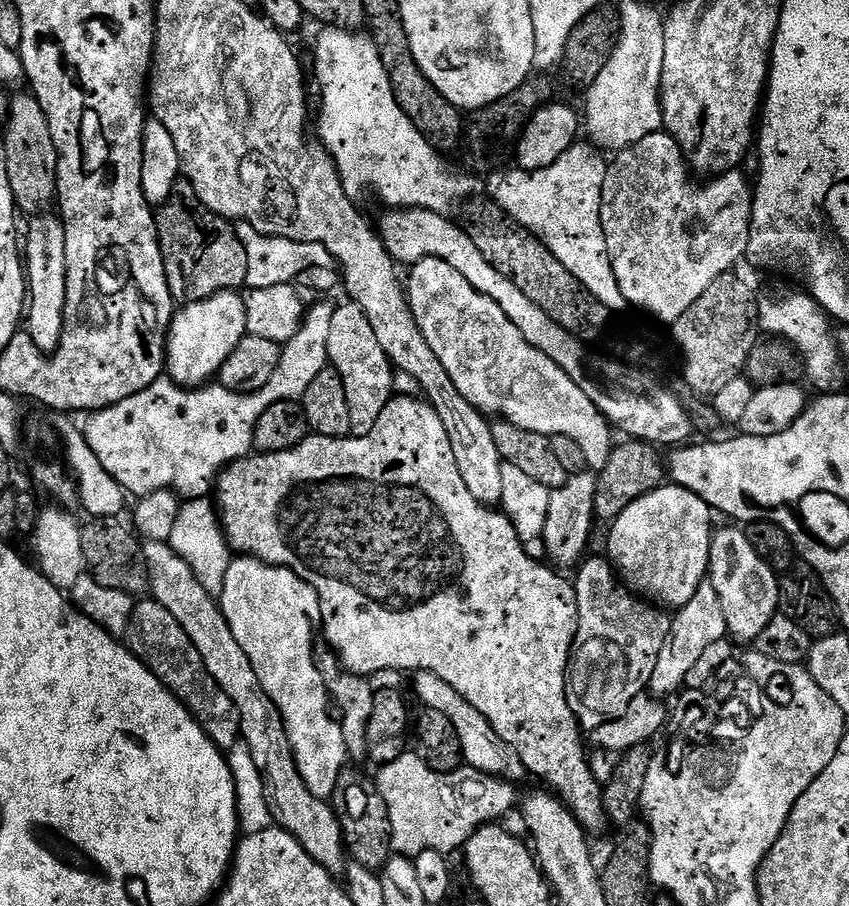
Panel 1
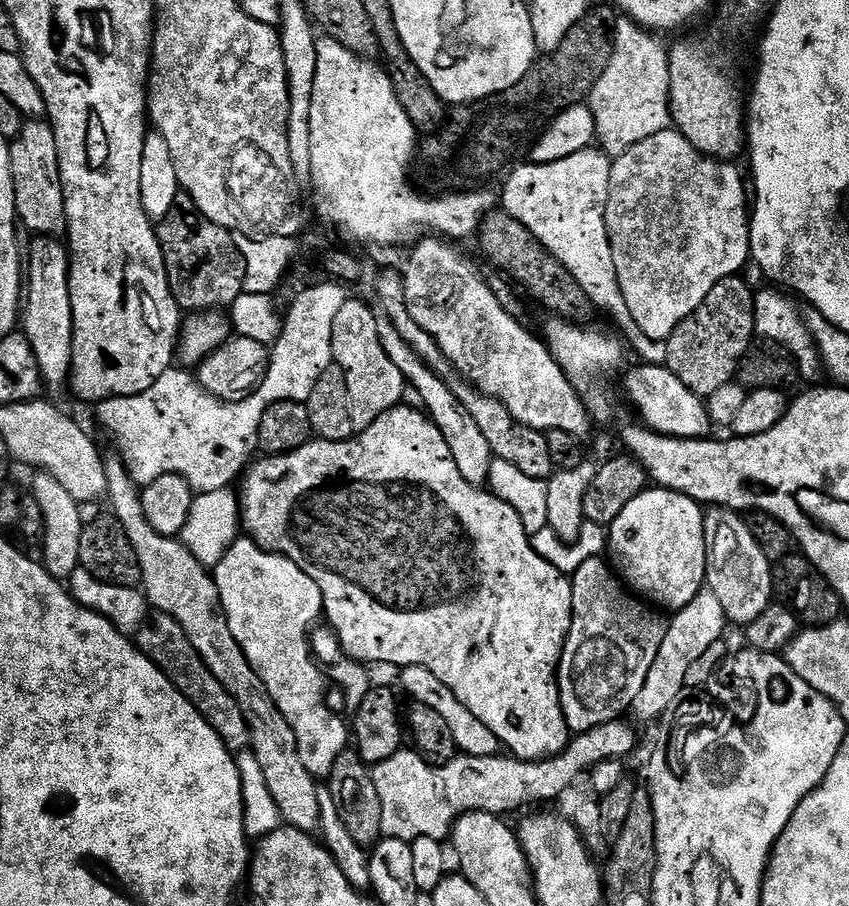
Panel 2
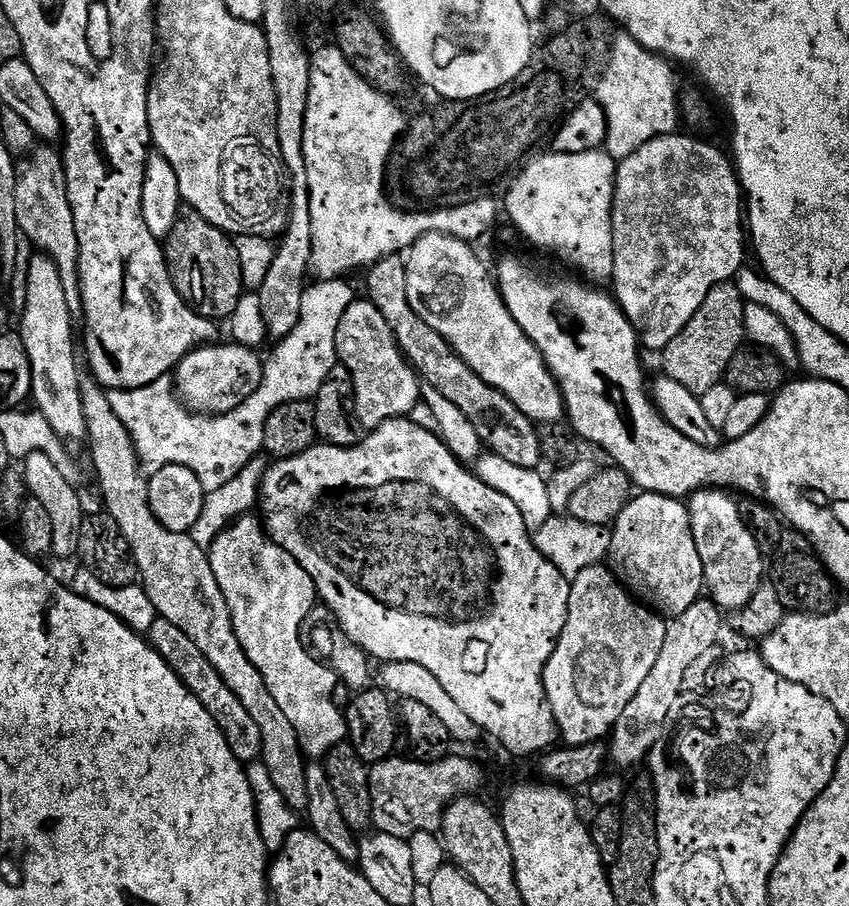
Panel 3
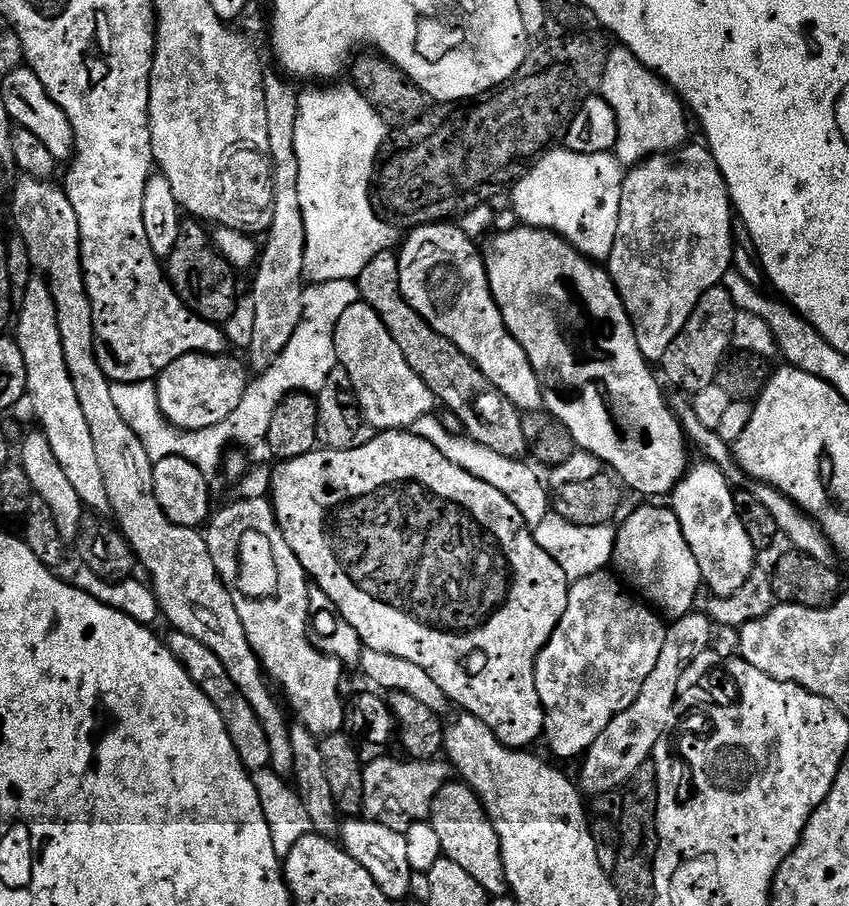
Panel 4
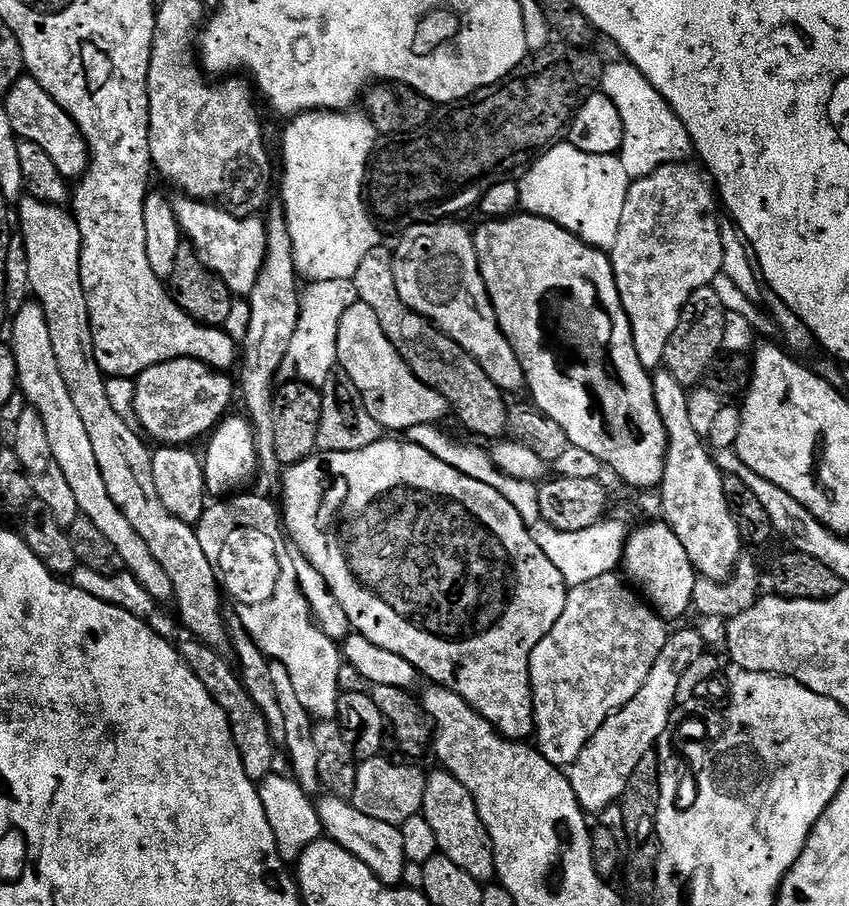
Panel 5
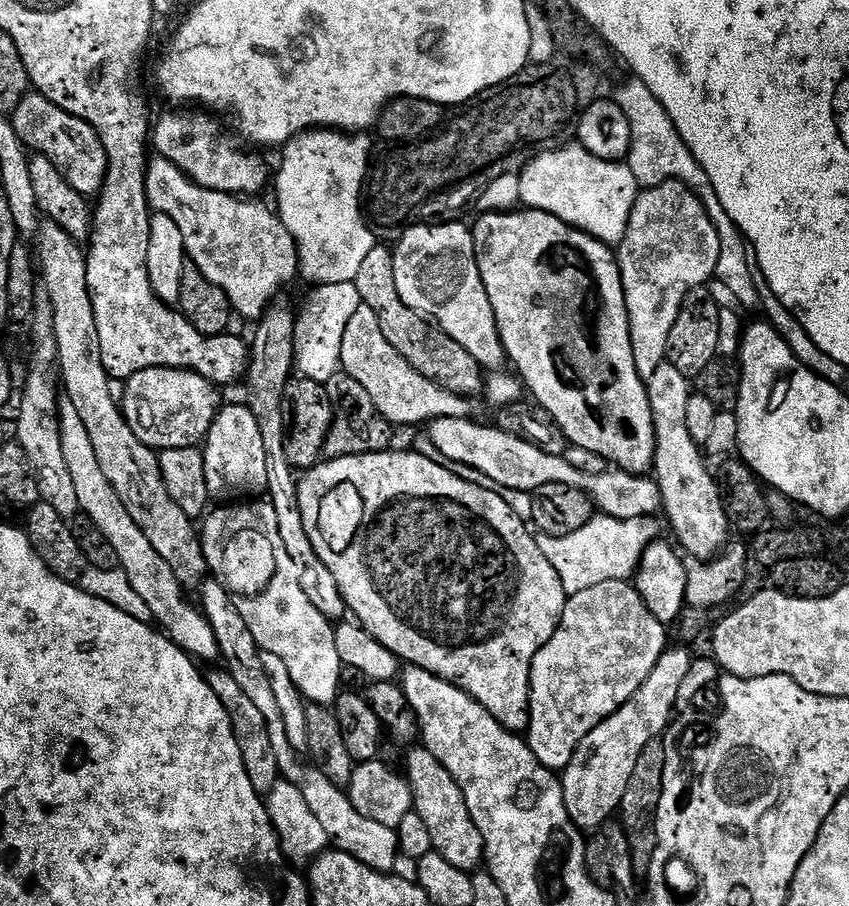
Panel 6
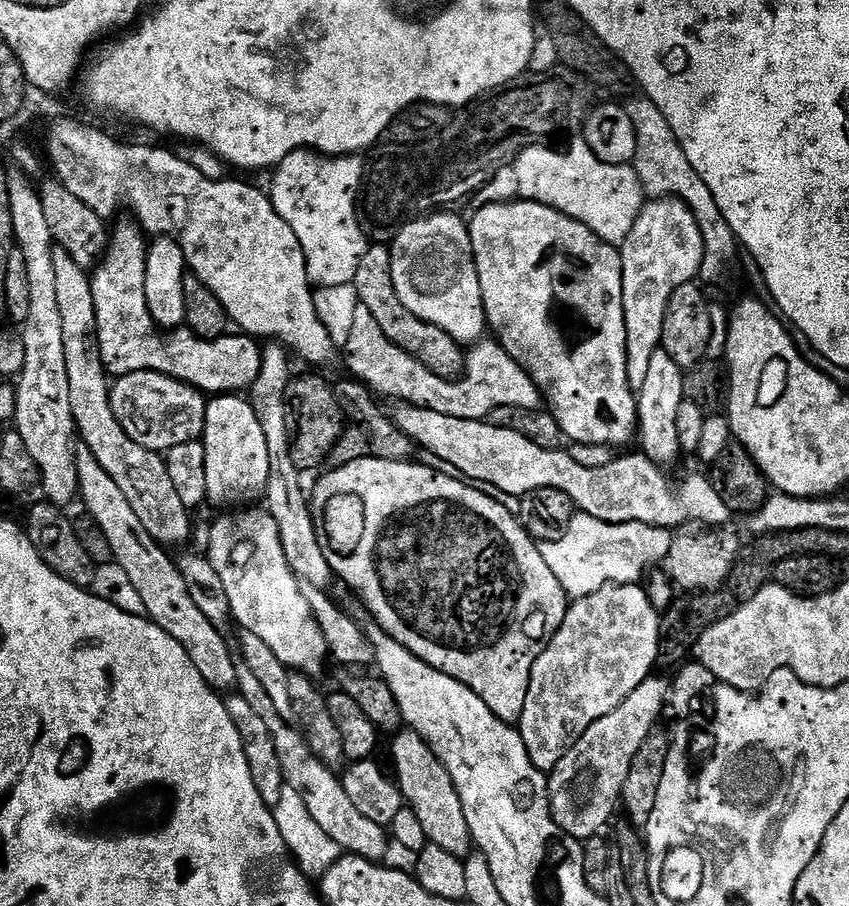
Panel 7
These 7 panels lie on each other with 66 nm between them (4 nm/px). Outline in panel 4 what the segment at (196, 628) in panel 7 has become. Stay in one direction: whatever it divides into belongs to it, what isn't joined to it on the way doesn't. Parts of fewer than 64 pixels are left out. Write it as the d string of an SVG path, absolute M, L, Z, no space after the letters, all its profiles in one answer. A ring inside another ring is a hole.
M34 278L26 286L24 296L18 301L18 315L14 320L14 339L22 350L22 362L26 362L27 394L34 400L39 431L50 442L58 466L62 466L70 486L78 493L85 509L96 514L109 511L106 498L106 482L102 482L102 469L98 467L98 453L94 451L94 434L90 434L90 422L82 414L74 382L70 382L70 370L66 370L66 354L62 354L62 334L58 334L58 314L54 298L48 289L48 281Z

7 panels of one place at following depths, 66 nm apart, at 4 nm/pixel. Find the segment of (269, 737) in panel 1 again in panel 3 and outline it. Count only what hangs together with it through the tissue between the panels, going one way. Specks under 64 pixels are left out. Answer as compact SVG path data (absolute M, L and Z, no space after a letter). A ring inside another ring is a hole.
M84 378L80 381L80 393L82 394L82 410L88 419L88 434L86 445L92 451L92 466L96 470L96 480L100 483L100 492L104 495L103 507L118 522L118 530L122 530L122 538L130 542L132 553L136 559L136 565L140 571L139 583L146 590L150 602L154 602L157 617L174 622L178 630L184 631L190 637L194 646L210 658L210 666L218 670L222 682L234 690L238 702L250 710L250 718L258 725L262 734L262 762L266 770L270 770L270 778L274 778L274 786L278 786L282 798L297 812L303 813L308 807L308 795L306 794L306 757L298 742L298 734L294 726L290 726L290 718L282 714L282 706L274 702L270 690L266 690L266 682L260 671L246 658L246 650L242 650L242 642L238 642L238 634L234 634L234 622L228 609L226 598L222 594L222 586L218 586L218 578L214 578L212 563L208 560L208 552L205 545L194 542L194 538L186 532L166 530L158 518L154 518L154 510L150 510L150 494L148 493L148 476L142 467L134 442L122 426L118 414L110 406L108 392L100 387L95 378Z

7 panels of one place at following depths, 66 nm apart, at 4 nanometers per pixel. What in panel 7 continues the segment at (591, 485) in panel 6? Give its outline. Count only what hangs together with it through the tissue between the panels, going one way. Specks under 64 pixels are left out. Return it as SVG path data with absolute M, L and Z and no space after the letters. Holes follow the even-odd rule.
M406 403L397 408L400 409L394 412L394 423L412 439L413 445L452 463L459 475L469 481L493 484L497 493L505 492L519 498L539 488L557 488L569 496L583 515L611 524L638 522L676 530L687 520L693 520L696 526L724 526L729 523L726 502L722 502L707 475L686 477L675 492L671 482L664 477L665 469L643 454L617 455L610 466L587 468L574 462L567 451L551 452L530 442L530 438L522 434L514 434L514 430L499 428L484 420L450 418L450 414L438 414Z

